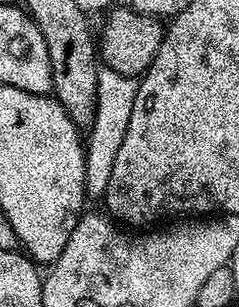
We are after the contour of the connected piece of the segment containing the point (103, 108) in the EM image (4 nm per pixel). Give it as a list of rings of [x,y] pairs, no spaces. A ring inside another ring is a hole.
[[[107,67],[100,70],[96,114],[86,133],[86,152],[84,154],[86,159],[84,192],[89,198],[103,198],[106,187],[110,184],[114,159],[118,155],[118,147],[122,147],[122,139],[126,135],[126,127],[130,123],[130,111],[134,111],[137,84],[138,81],[135,77],[127,77]]]

